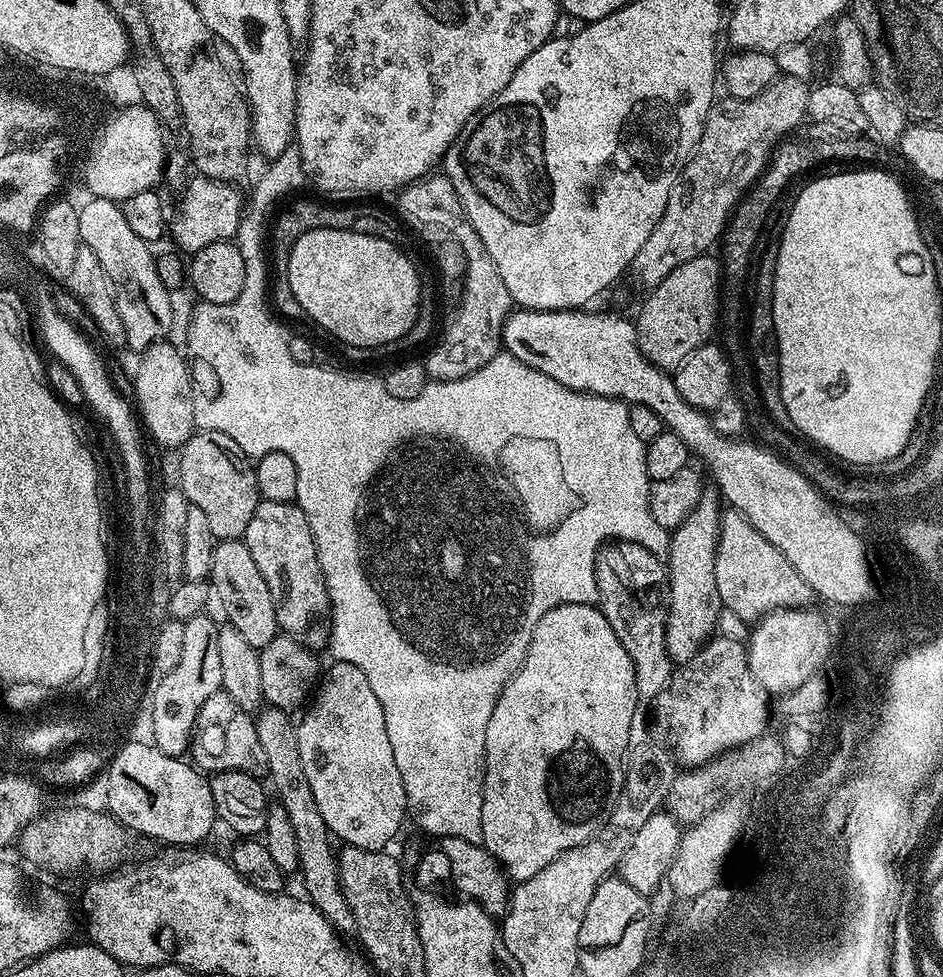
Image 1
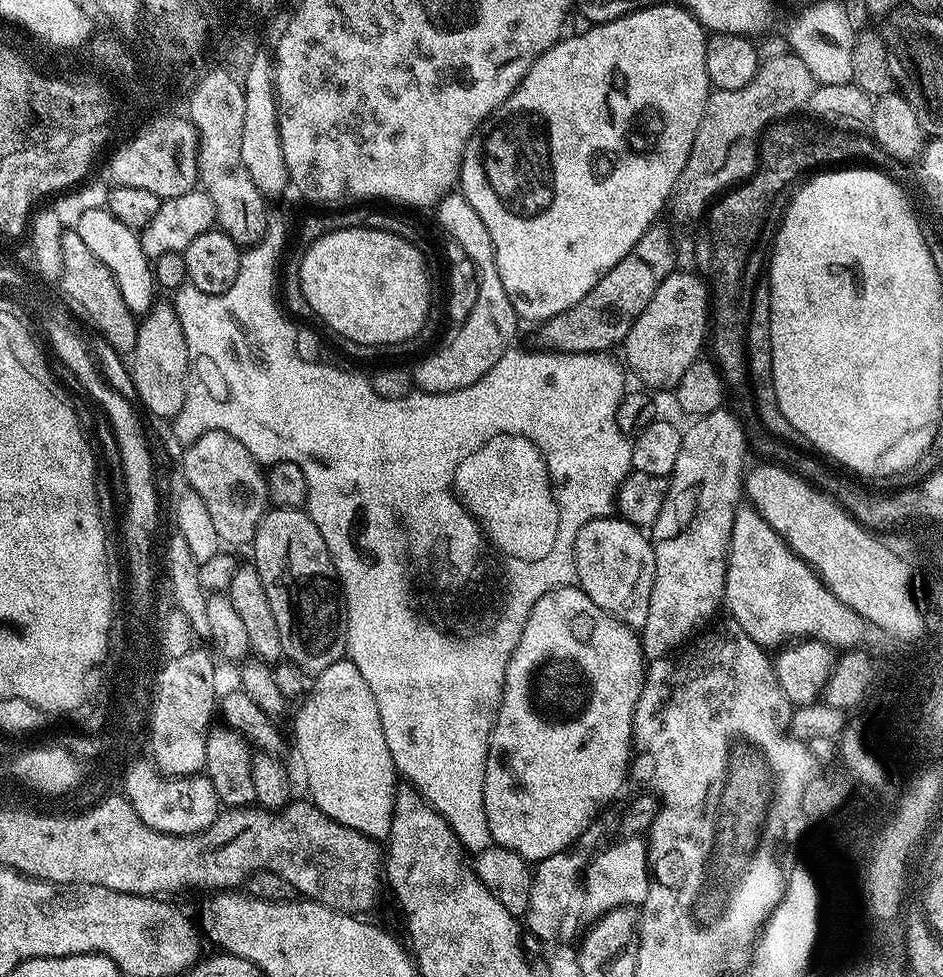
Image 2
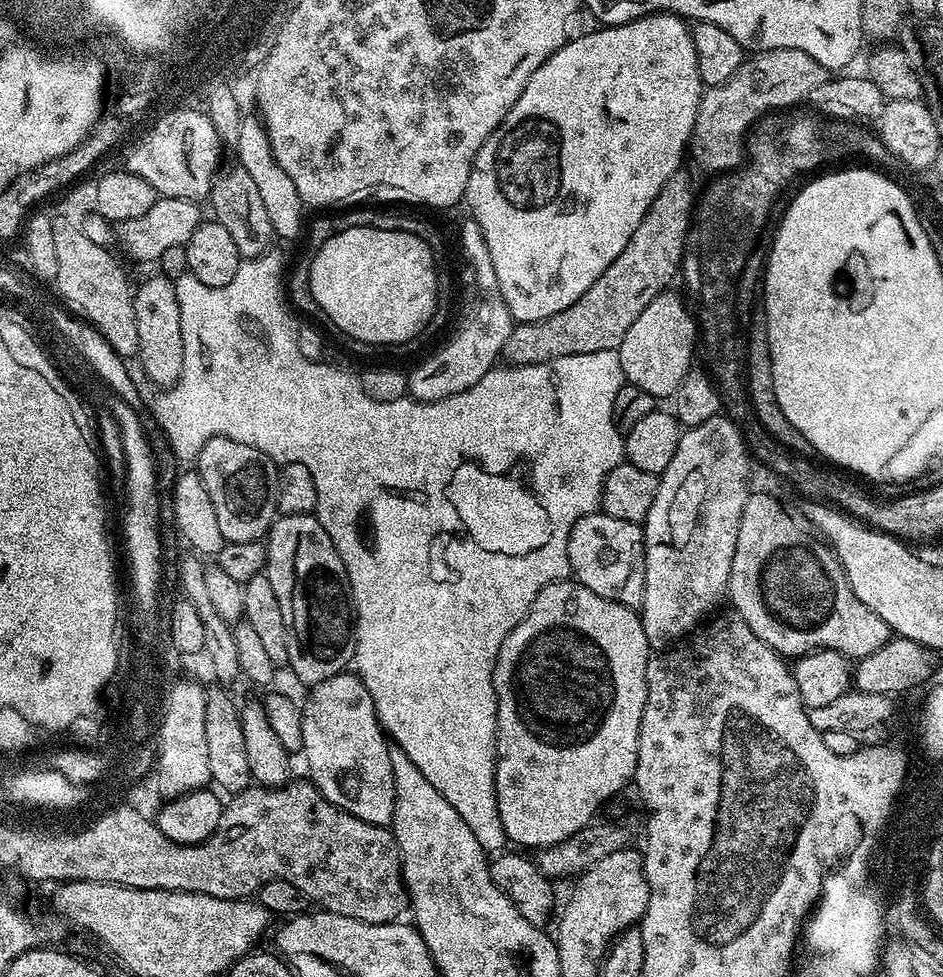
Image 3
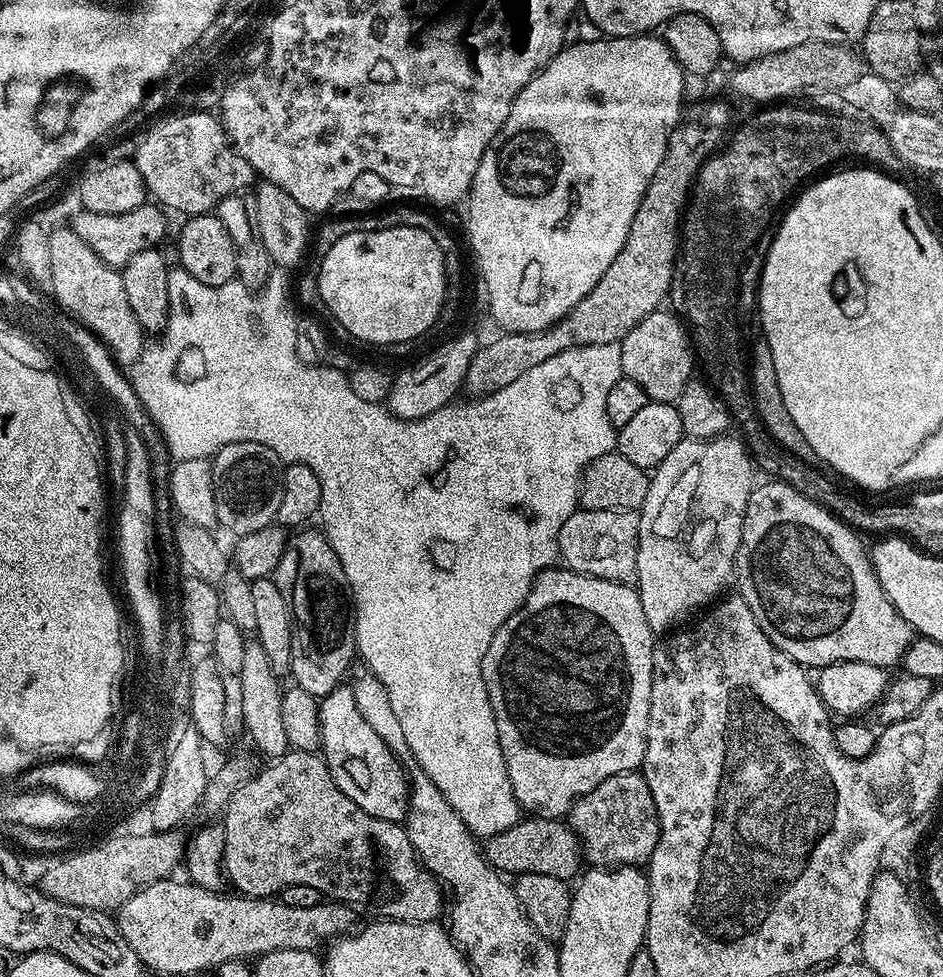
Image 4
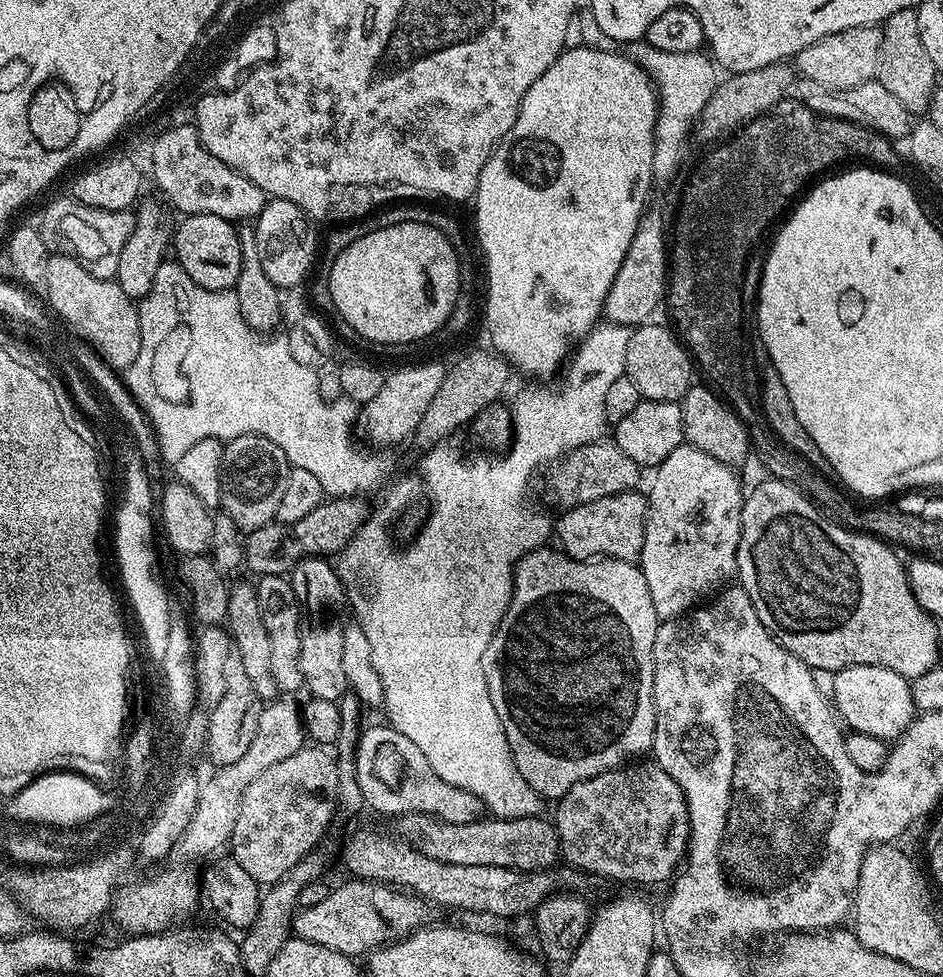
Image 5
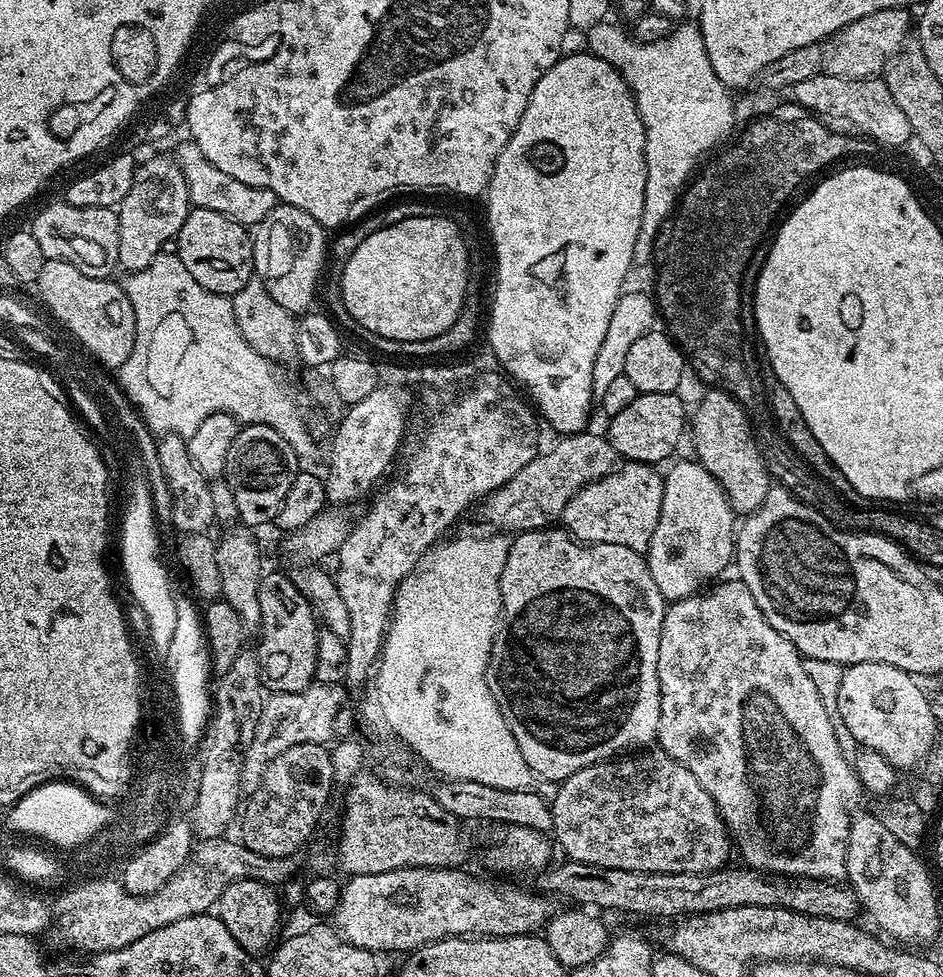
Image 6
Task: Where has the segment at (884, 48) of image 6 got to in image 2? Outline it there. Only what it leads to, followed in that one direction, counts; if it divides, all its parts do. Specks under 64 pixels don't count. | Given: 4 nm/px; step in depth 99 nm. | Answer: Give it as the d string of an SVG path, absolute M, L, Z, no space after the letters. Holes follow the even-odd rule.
M794 54L774 56L765 59L754 78L742 86L742 90L709 91L706 110L702 114L702 123L698 125L698 134L694 134L694 146L690 146L690 158L686 158L686 166L682 166L682 174L672 191L670 212L680 224L692 224L707 213L710 205L725 192L744 183L758 167L758 141L765 128L778 120L792 118L799 108L807 105L810 94L816 89L816 79L806 70L806 62Z

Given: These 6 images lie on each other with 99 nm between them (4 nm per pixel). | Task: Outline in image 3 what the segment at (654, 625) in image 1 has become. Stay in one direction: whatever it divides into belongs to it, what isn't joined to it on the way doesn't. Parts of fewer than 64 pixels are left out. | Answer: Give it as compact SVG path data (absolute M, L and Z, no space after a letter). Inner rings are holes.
M597 510L578 518L570 530L568 557L575 583L594 590L607 600L639 609L646 594L646 554L641 525L608 516Z

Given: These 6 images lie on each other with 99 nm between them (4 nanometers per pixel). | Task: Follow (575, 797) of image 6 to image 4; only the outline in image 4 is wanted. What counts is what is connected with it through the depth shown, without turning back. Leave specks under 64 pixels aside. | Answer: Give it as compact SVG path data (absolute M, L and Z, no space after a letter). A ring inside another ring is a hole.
M639 771L614 774L606 782L598 782L590 794L576 801L570 813L570 827L580 840L583 859L602 868L647 865L660 837L654 798Z

